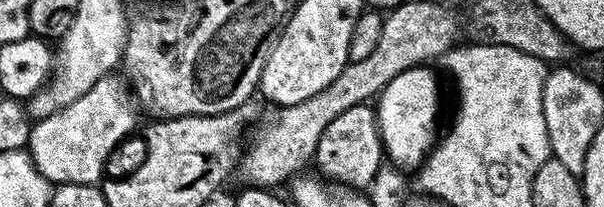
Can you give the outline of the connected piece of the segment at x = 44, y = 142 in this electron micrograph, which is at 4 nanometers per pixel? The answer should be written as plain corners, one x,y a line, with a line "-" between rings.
116,74
103,76
78,102
33,123
26,151
38,174
49,177
53,185
101,183
108,155
136,124
137,105
121,80

